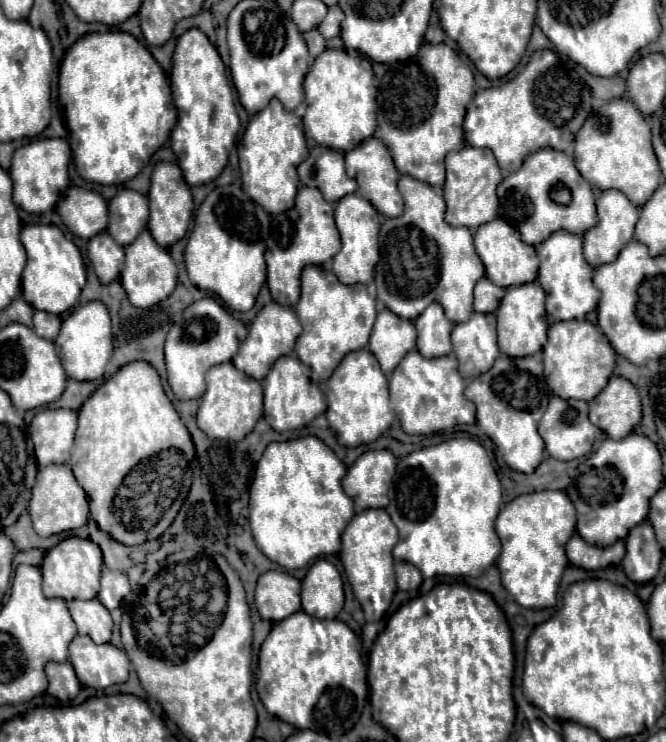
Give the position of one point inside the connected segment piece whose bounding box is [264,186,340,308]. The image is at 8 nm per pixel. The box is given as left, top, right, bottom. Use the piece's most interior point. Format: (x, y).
(316, 240)

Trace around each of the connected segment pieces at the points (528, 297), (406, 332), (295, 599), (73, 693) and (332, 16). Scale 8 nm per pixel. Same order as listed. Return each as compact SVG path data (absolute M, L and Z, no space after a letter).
M528 282L522 286L512 286L506 290L504 300L496 312L498 316L498 346L506 356L532 356L546 344L546 310L544 310L544 290L540 282Z
M382 310L372 328L368 348L378 358L382 372L390 376L396 364L400 364L400 360L416 348L414 322L400 318L390 310Z
M270 570L258 578L256 608L264 620L280 622L300 610L300 580L286 572Z
M50 662L46 666L46 674L48 674L48 694L58 698L60 702L70 702L78 696L80 692L80 682L74 674L72 664L68 662Z
M338 6L328 8L326 18L324 18L322 24L318 26L320 34L322 34L324 38L334 38L334 36L338 36L338 34L340 34L340 24L342 24L342 20L344 20L344 12L342 12Z

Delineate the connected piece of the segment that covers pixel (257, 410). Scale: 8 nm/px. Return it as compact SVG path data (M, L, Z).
M224 362L208 370L206 384L208 388L200 400L200 410L198 410L198 428L206 432L206 436L218 440L242 440L246 434L250 434L256 422L262 418L260 382L236 370L232 362Z

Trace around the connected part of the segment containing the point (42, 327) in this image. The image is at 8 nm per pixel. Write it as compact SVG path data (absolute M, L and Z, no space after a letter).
M34 312L34 332L46 340L54 340L60 332L60 316L48 312Z

